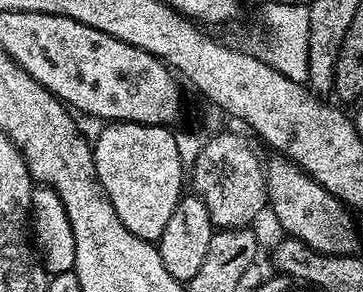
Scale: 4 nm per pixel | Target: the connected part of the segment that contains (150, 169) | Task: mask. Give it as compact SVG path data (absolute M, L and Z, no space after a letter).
M110 122L92 140L95 173L119 213L119 221L135 233L150 241L160 239L167 220L175 213L175 205L183 194L178 136L168 126L156 127L146 123Z

